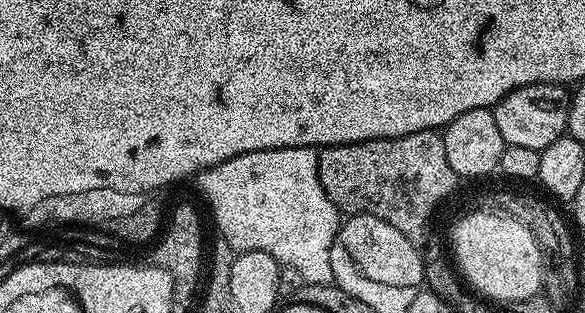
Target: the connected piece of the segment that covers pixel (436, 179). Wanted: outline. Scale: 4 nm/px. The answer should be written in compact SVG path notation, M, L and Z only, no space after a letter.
M424 129L423 131L415 131L411 135L403 135L402 137L388 137L387 139L375 139L374 141L360 141L354 145L326 145L317 154L317 166L319 167L319 179L323 183L323 191L327 191L327 195L333 200L334 205L342 214L352 215L358 213L366 213L367 215L378 216L379 219L386 220L391 223L392 227L401 231L403 235L411 241L413 245L418 247L426 244L425 236L429 233L429 220L433 217L433 212L437 209L440 201L445 201L453 193L453 188L459 184L459 178L455 171L451 171L451 163L447 163L447 151L443 151L443 136L440 132Z

